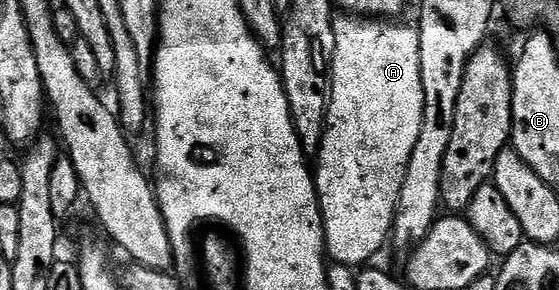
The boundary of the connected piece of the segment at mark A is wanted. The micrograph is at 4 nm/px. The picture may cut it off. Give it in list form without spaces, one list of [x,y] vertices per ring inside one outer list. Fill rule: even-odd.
[[[349,18],[346,22],[345,28],[343,24],[343,31],[338,35],[336,46],[335,46],[335,58],[333,59],[333,90],[329,96],[329,123],[325,125],[325,137],[321,140],[319,145],[319,153],[321,152],[321,158],[318,160],[317,164],[315,162],[315,179],[317,182],[317,195],[321,201],[321,214],[325,218],[325,245],[327,247],[328,255],[331,257],[332,263],[334,265],[350,265],[365,266],[370,263],[369,260],[372,256],[377,256],[381,252],[381,247],[385,243],[390,243],[391,237],[393,235],[394,227],[397,223],[397,214],[401,207],[401,191],[403,190],[403,184],[405,182],[405,175],[407,174],[407,168],[411,162],[411,156],[413,151],[417,149],[417,143],[419,142],[419,136],[423,130],[423,120],[425,118],[425,90],[423,88],[423,74],[421,73],[421,34],[416,27],[408,28],[405,24],[397,24],[401,22],[394,22],[389,18]]]

